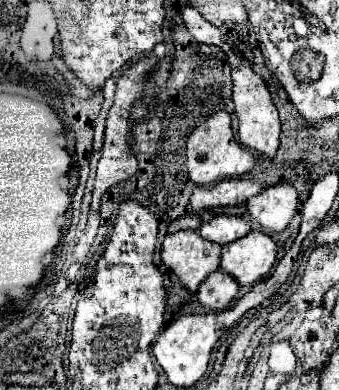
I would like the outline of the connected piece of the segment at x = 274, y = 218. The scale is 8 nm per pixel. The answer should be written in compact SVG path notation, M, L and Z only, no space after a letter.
M290 182L264 188L248 200L248 216L266 232L282 232L298 212L298 192Z

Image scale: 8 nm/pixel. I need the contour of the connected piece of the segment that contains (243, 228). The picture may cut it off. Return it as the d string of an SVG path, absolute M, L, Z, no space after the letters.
M218 214L200 226L200 236L224 246L224 244L230 244L230 242L246 236L250 230L252 230L252 226L244 218Z

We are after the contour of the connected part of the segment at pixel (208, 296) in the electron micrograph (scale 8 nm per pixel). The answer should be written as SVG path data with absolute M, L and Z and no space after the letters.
M212 272L208 274L208 278L202 280L202 284L198 286L198 300L202 306L214 308L214 310L224 310L230 306L230 302L234 300L234 296L238 294L240 284L236 284L236 280L232 280L232 276L228 276L228 272Z

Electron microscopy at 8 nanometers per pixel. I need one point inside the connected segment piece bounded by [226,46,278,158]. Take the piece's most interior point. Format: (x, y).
(257, 120)

